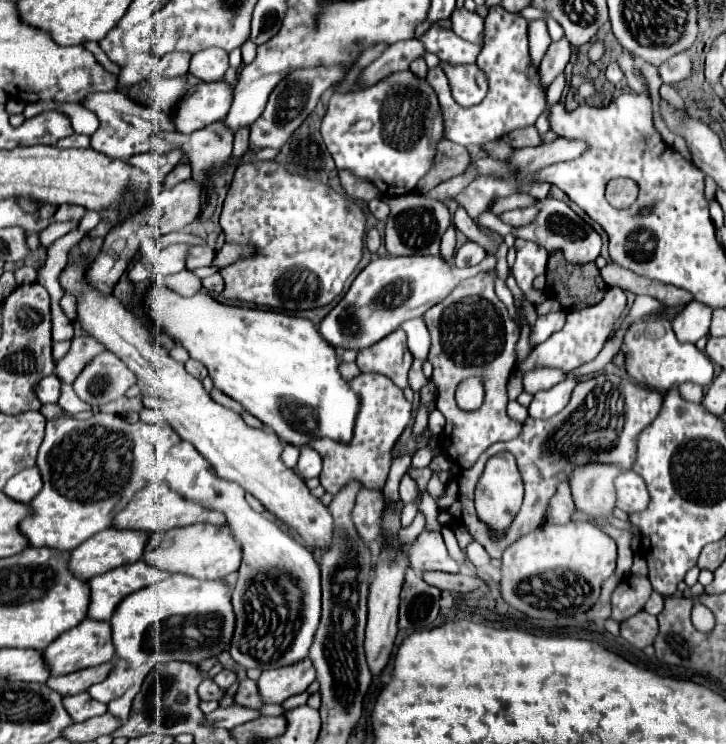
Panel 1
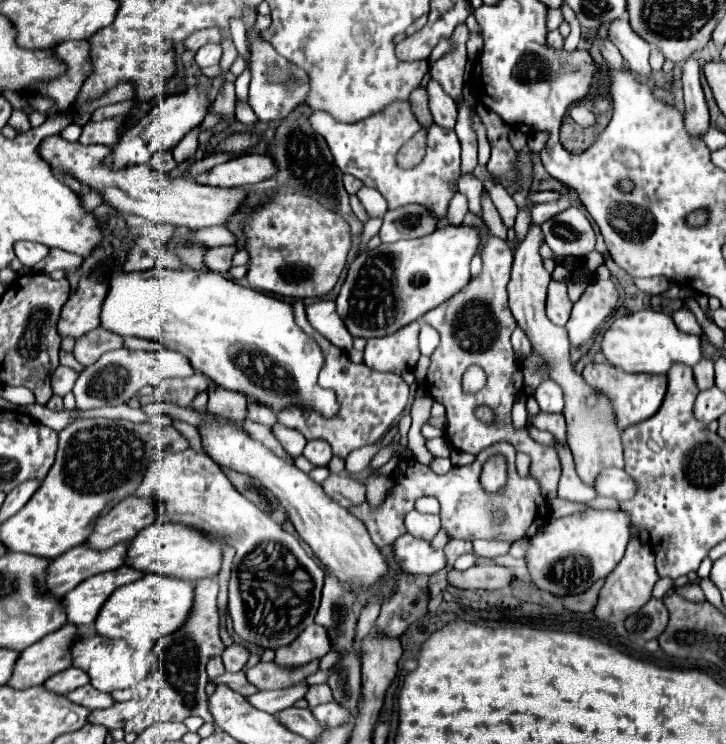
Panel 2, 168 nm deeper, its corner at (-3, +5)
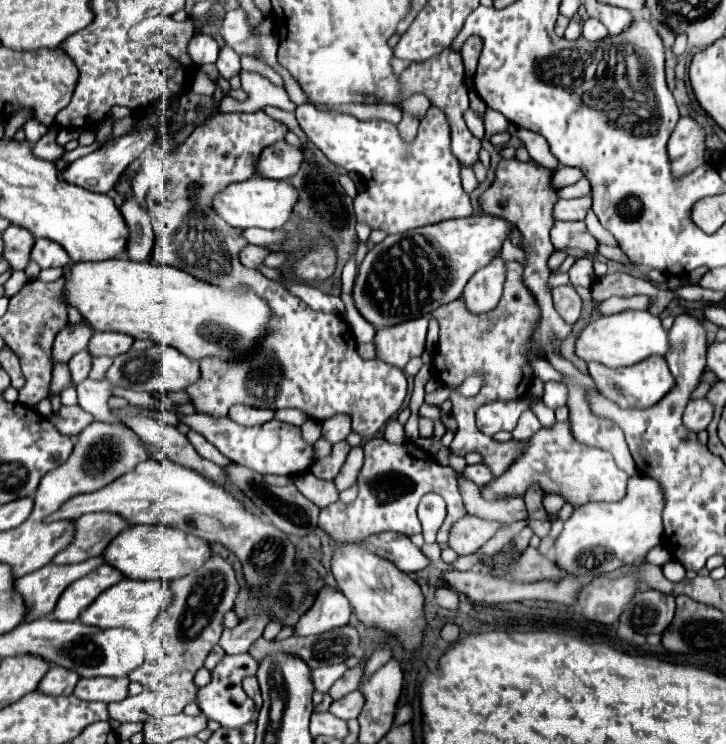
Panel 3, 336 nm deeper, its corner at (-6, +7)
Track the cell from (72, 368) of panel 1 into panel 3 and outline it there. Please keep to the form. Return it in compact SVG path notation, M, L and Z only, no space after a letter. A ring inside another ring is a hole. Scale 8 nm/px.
M94 332L90 342L88 342L88 352L92 356L118 356L124 354L132 346L132 338L128 334L120 332Z

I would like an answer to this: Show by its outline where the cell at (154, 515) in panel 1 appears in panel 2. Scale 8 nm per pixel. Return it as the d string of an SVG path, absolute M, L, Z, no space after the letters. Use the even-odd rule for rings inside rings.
M133 496L121 500L119 504L115 504L107 514L99 516L97 522L95 522L95 528L91 532L91 536L85 540L85 544L89 548L97 548L97 550L107 550L119 542L125 542L125 540L131 540L133 536L137 536L139 530L147 528L149 524L157 522L159 516L157 516L157 508L153 508L153 500L137 500Z

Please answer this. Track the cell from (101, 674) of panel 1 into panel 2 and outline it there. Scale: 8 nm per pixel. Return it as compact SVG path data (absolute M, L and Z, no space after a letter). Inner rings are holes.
M71 666L71 668L51 676L43 686L49 692L55 692L55 694L69 694L71 690L75 690L79 686L85 686L87 682L89 682L89 676L85 676L85 672L81 672L79 668Z

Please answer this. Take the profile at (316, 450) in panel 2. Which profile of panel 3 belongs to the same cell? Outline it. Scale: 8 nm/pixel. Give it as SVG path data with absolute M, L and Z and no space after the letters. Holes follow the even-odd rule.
M336 416L322 422L322 438L330 442L330 446L346 440L348 434L350 434L350 420L346 416Z

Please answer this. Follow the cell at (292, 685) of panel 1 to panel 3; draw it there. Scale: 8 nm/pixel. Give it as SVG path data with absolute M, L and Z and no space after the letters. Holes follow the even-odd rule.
M324 588L318 594L314 606L296 624L294 636L314 636L314 634L324 634L332 628L346 626L350 612L352 608L344 598L344 594Z

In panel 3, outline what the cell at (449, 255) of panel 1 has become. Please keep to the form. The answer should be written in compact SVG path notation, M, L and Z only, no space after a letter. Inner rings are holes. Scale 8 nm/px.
M462 168L462 186L464 186L464 190L466 190L468 194L474 192L476 186L478 186L478 180L476 180L474 172L468 170L468 168Z

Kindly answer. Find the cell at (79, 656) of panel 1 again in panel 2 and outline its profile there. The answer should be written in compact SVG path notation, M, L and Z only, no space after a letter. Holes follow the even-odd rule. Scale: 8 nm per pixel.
M65 624L63 628L43 636L39 642L21 650L7 686L15 690L39 686L49 676L69 668L67 644L73 642L75 636L77 636L77 628L73 624Z

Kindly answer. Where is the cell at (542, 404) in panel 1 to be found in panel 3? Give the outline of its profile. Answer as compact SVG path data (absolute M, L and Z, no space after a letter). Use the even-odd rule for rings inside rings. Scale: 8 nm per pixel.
M546 382L542 402L552 410L562 408L566 404L566 386L562 382Z

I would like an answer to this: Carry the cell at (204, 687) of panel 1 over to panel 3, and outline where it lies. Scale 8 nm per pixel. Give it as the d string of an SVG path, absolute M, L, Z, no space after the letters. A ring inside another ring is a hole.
M248 676L248 678L244 678L242 686L244 686L244 692L246 692L246 694L256 702L256 706L260 708L260 706L262 706L262 696L260 696L260 686L258 686L256 676Z

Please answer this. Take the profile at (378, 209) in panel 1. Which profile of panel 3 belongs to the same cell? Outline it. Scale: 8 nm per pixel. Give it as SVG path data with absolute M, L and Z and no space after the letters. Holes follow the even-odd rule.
M352 256L344 270L342 270L342 292L350 294L352 292L352 284L354 284L354 276L356 276L356 256Z

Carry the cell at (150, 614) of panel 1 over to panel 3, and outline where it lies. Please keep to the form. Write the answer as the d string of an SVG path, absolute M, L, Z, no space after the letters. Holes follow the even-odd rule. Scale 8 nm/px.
M122 580L120 584L108 588L106 592L102 592L98 596L98 600L92 602L92 606L88 606L88 610L82 612L80 622L88 624L88 626L96 626L96 628L128 628L134 630L136 634L150 634L152 630L152 622L156 622L158 614L162 610L166 610L172 602L172 588L168 582L160 582L160 580Z

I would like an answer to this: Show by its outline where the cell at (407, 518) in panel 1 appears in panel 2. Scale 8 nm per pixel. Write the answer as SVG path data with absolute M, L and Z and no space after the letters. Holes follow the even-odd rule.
M409 512L407 520L407 532L415 538L423 538L423 540L431 540L441 528L441 520L439 515L419 514L419 512Z

